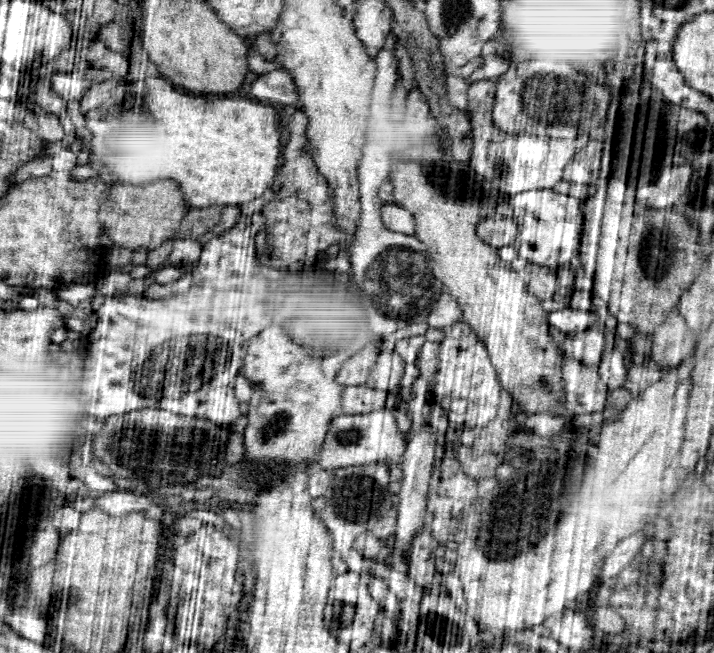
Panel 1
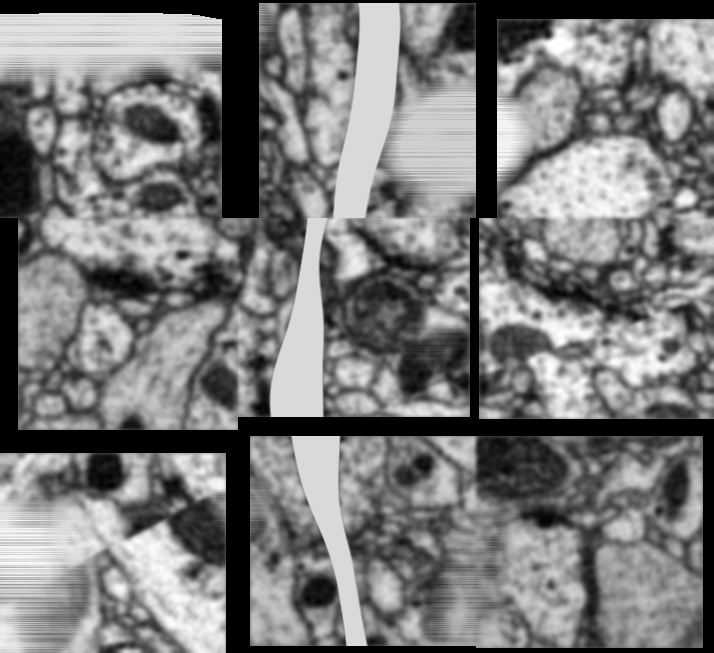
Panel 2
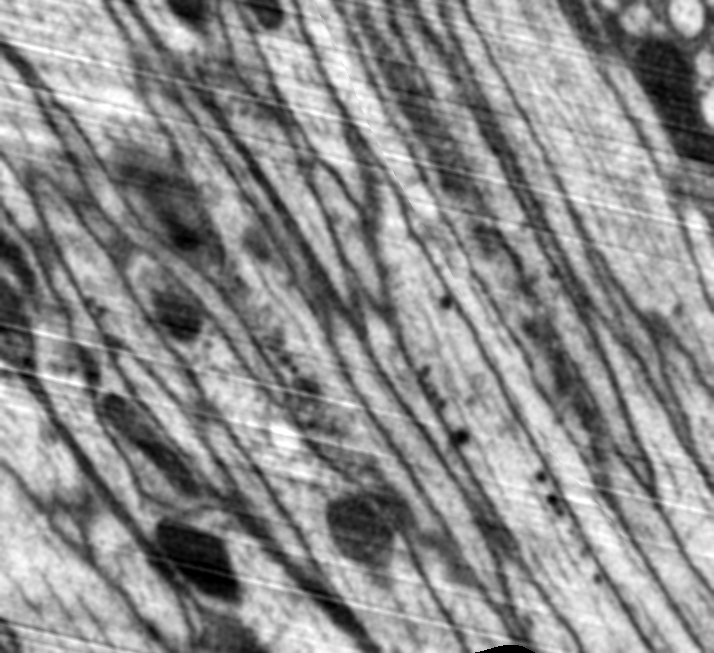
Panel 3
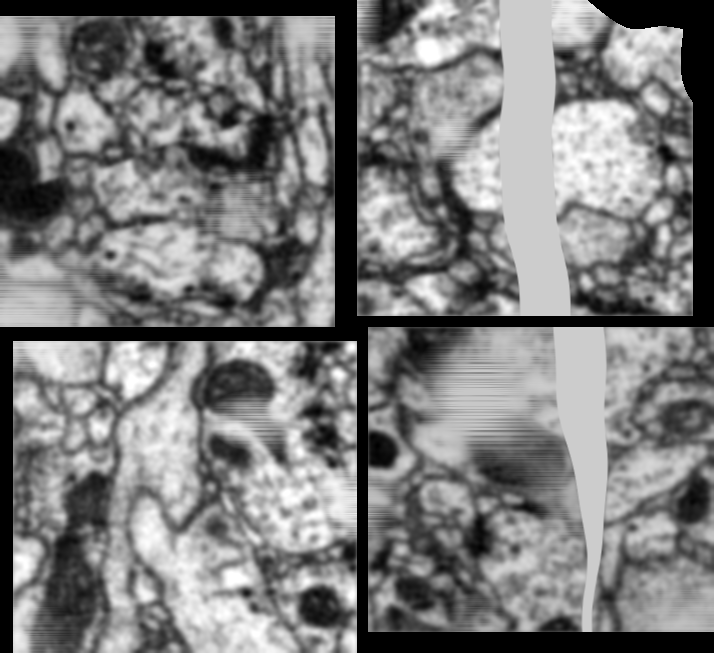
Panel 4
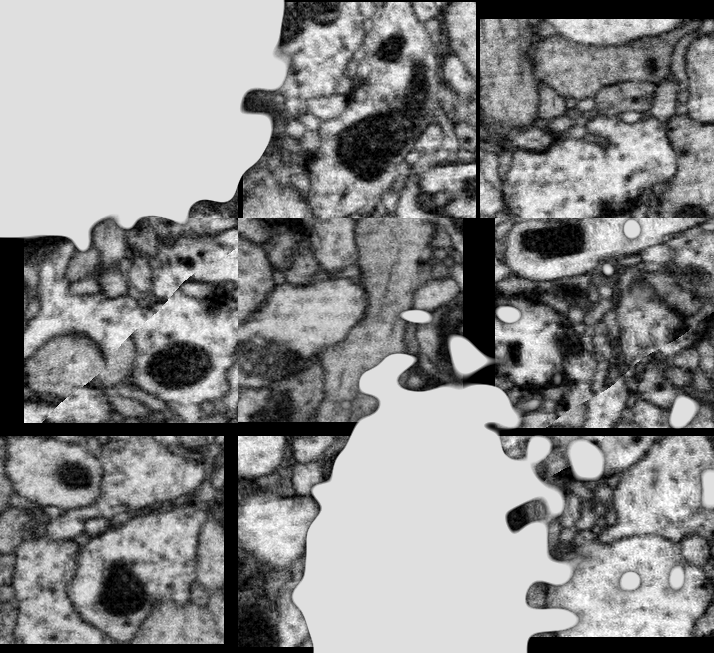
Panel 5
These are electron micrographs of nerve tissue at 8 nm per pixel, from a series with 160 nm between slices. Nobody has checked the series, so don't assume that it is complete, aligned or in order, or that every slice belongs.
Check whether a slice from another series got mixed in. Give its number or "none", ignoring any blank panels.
3

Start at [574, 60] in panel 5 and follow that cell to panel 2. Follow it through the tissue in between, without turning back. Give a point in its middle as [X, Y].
[583, 239]

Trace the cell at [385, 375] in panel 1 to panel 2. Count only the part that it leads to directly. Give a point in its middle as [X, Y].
[355, 373]

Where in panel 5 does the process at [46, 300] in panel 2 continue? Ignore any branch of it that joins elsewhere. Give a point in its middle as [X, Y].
[70, 366]

